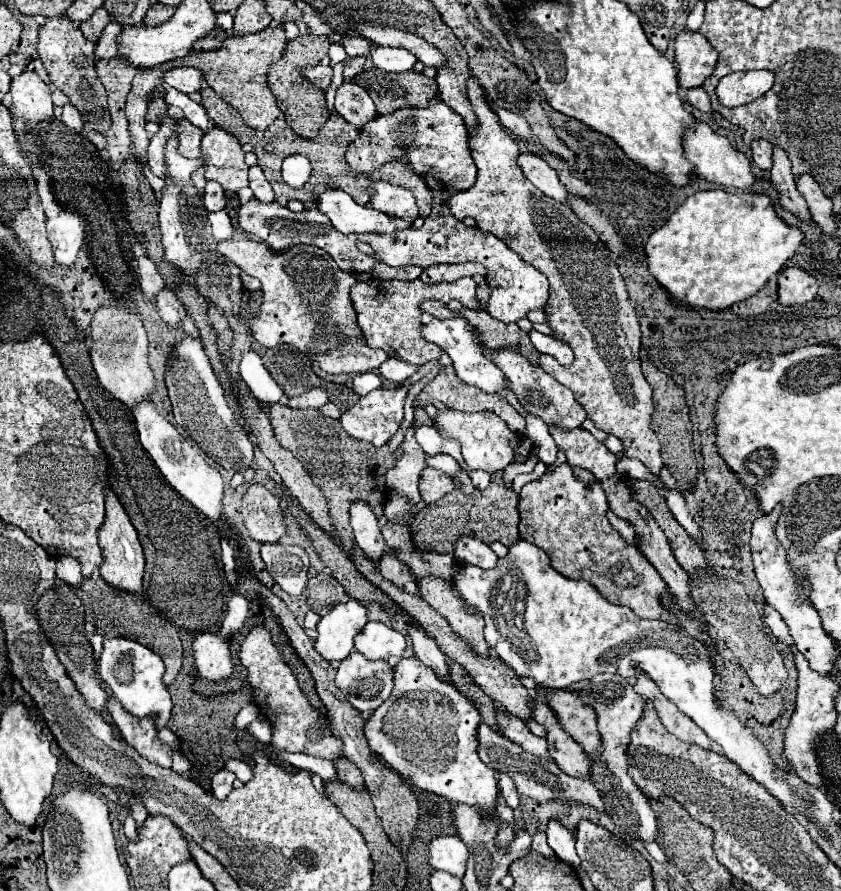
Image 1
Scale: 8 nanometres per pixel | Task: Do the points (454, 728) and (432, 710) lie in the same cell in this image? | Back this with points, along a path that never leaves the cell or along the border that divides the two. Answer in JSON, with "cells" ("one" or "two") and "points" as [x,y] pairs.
{"cells":"one","points":[[440,722]]}

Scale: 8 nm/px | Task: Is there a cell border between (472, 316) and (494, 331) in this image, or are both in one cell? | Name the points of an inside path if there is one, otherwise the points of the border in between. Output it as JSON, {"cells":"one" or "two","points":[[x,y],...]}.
{"cells":"one","points":[[483,323]]}

